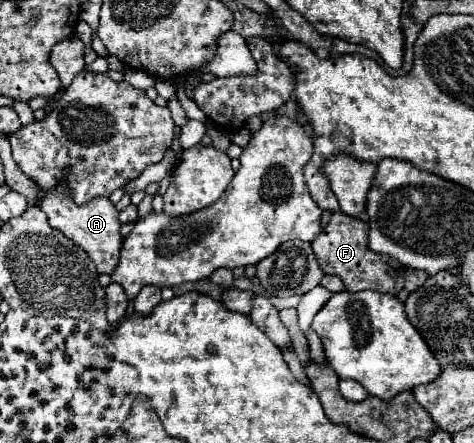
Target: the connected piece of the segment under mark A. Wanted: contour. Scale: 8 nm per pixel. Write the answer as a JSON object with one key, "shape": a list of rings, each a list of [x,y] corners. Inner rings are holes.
{"shape":[[[59,182],[51,190],[43,190],[43,194],[35,206],[47,214],[49,224],[55,230],[61,230],[75,246],[83,248],[89,254],[89,258],[95,262],[99,274],[111,274],[113,272],[113,266],[117,266],[123,236],[119,234],[121,222],[117,218],[117,210],[109,202],[109,198],[93,198],[93,200],[79,206],[71,198],[71,188],[63,182]]]}

